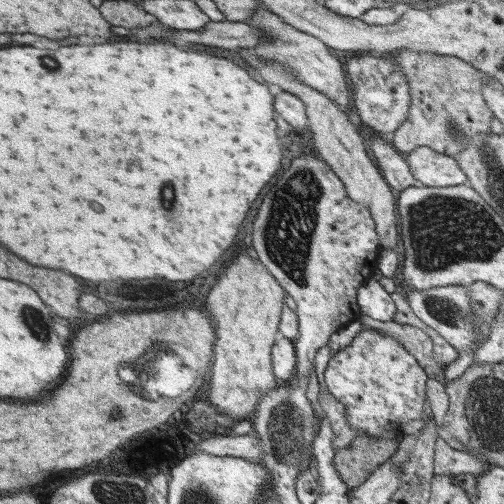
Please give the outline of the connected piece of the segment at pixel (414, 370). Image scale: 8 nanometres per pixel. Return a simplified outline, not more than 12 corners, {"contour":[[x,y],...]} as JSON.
{"contour":[[362,328],[327,364],[364,436],[402,437],[428,376],[393,337]]}

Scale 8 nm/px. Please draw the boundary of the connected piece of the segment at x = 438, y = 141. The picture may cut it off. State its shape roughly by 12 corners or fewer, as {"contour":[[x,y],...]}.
{"contour":[[399,51],[408,116],[388,137],[453,157],[492,134],[485,75],[453,55]]}

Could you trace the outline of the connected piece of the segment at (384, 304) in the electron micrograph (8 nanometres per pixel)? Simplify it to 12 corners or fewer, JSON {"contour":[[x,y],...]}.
{"contour":[[377,278],[355,290],[361,312],[373,320],[394,320],[391,295]]}

